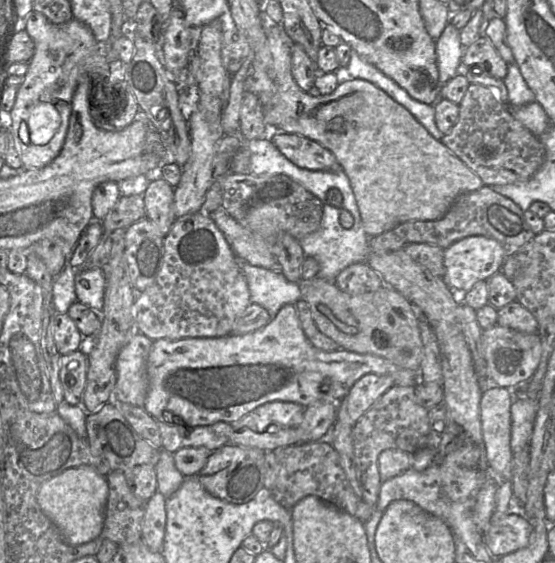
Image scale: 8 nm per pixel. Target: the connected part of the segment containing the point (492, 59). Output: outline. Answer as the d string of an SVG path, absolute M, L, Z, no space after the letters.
M481 34L476 41L464 49L463 69L478 65L484 67L493 77L504 79L508 65L499 55L491 41Z

